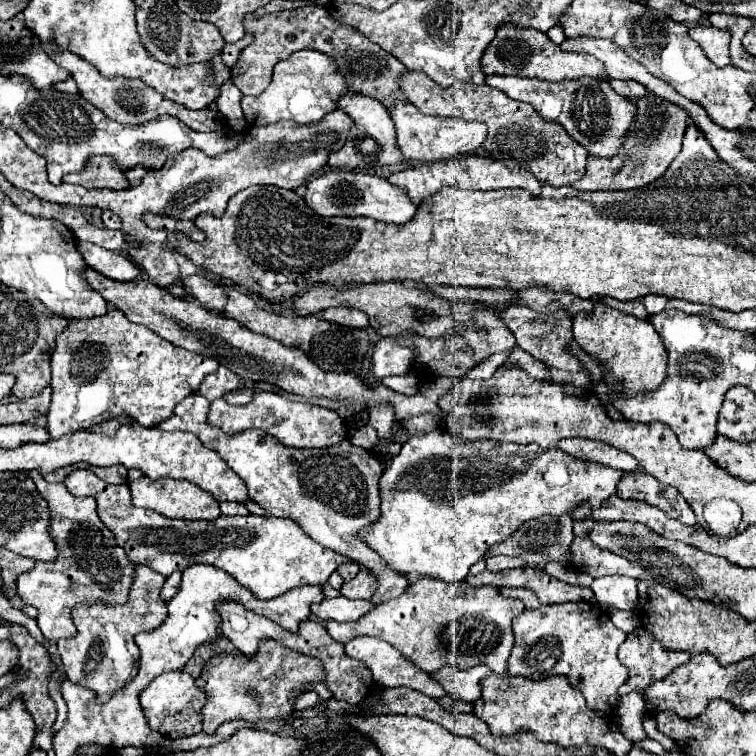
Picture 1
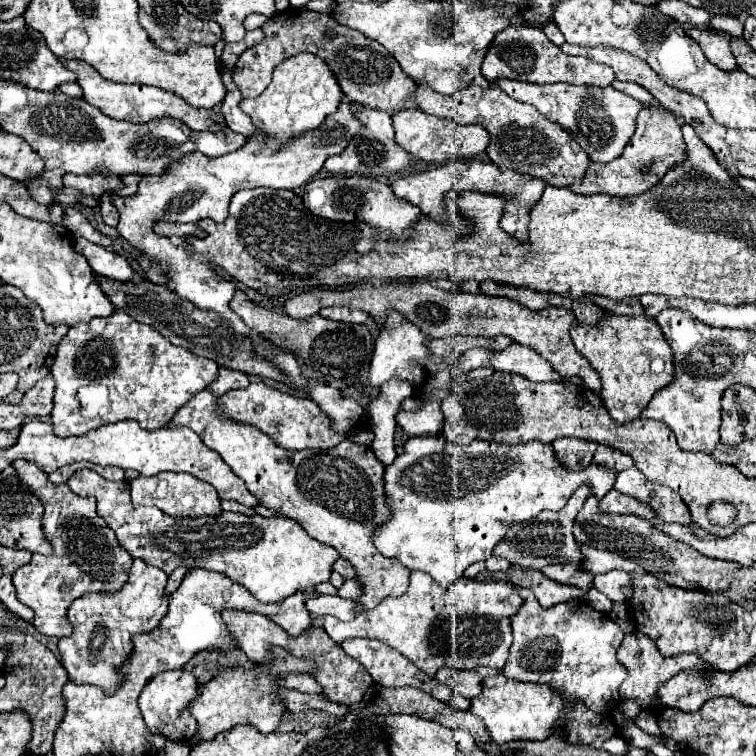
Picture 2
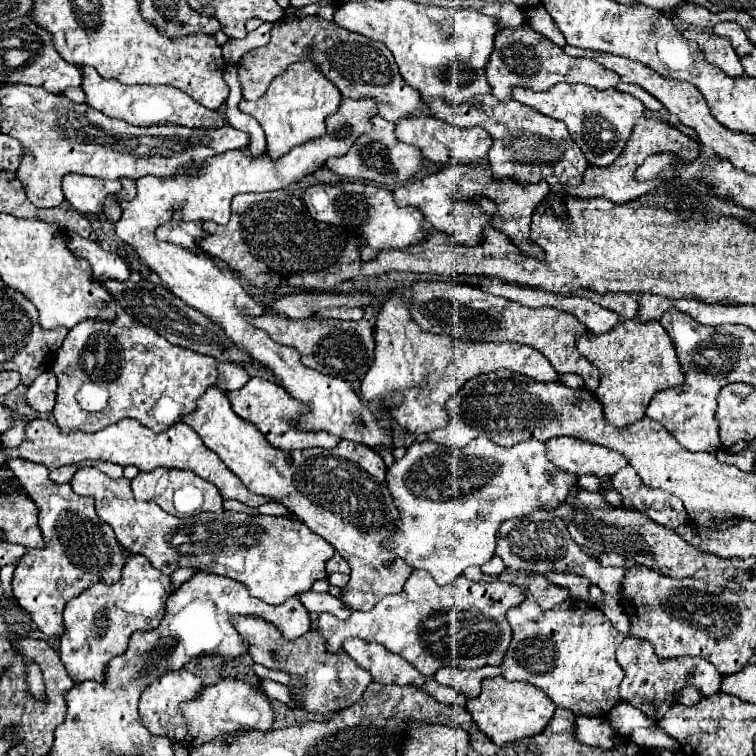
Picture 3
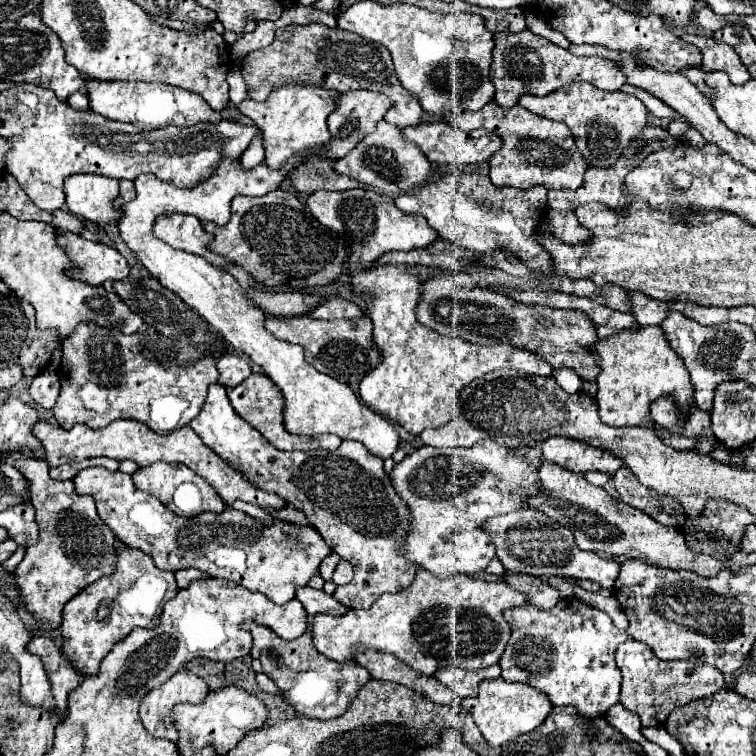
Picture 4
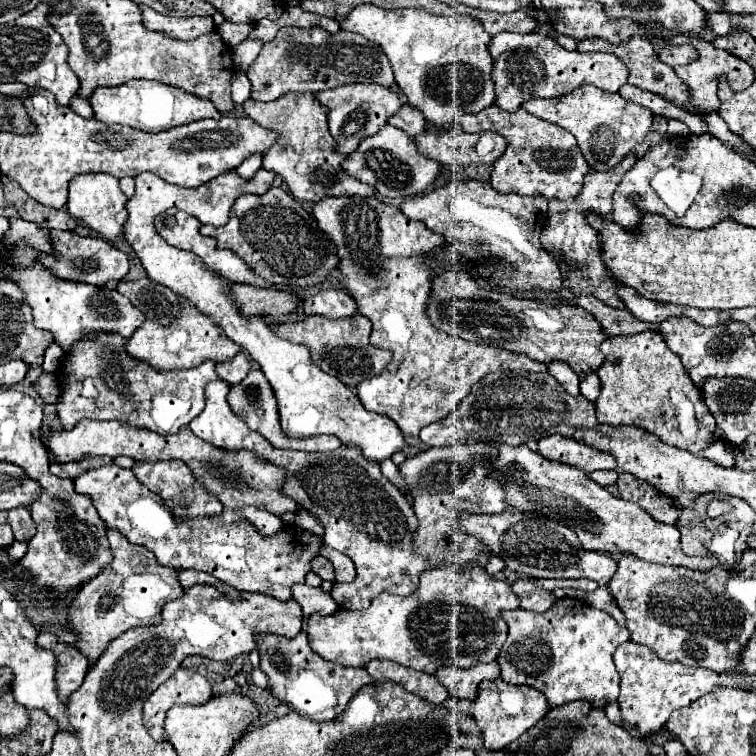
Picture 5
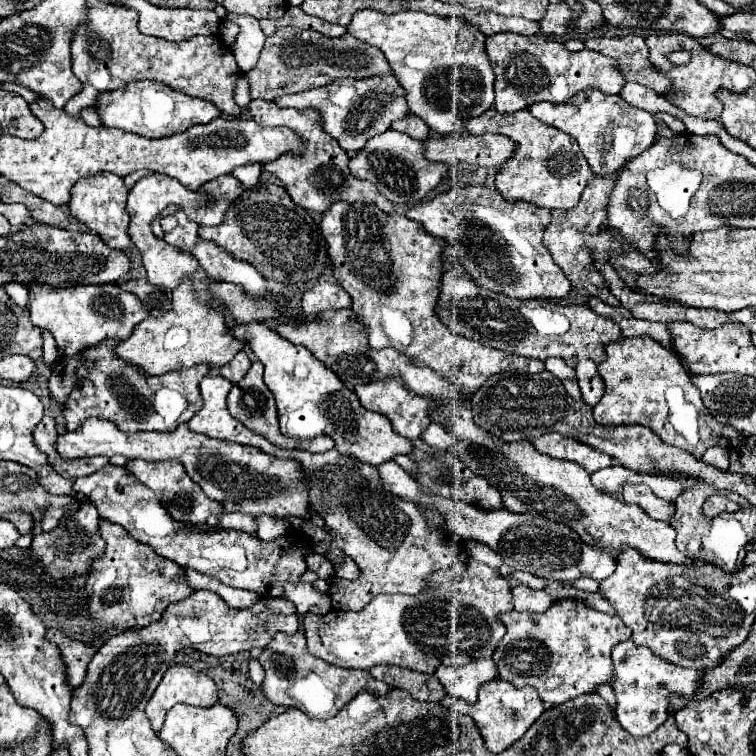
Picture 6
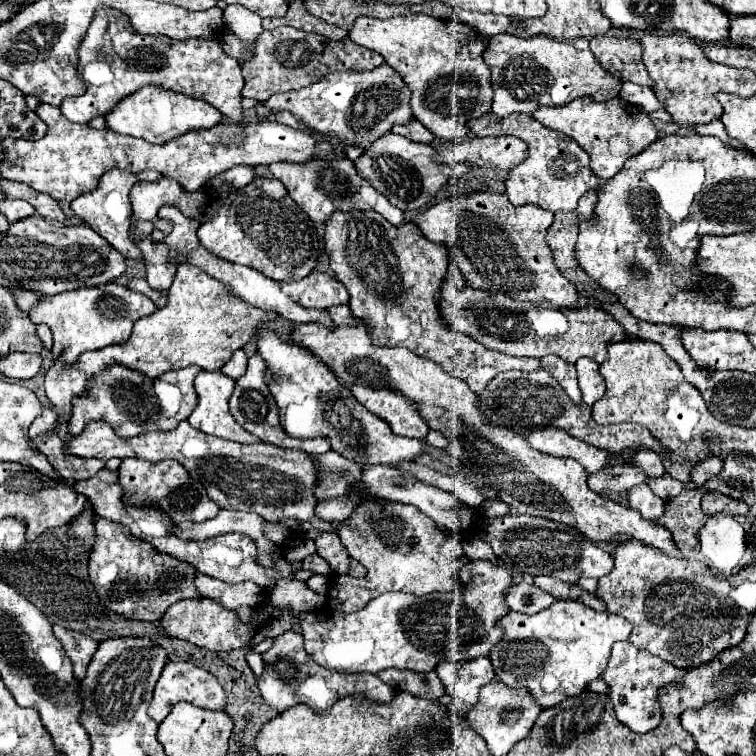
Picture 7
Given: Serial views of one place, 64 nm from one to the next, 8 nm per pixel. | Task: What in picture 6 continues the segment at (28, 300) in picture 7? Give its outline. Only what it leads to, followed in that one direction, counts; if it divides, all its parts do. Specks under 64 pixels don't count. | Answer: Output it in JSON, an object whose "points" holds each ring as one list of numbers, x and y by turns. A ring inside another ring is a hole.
{"points":[[8,282,4,284,4,290,8,292,8,296,18,304,18,306,26,306,28,304,28,288,18,284,18,282]]}

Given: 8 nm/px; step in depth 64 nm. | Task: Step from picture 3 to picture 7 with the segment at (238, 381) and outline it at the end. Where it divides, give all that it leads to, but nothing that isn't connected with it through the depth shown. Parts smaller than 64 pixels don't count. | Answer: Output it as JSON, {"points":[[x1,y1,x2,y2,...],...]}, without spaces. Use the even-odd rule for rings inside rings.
{"points":[[238,350,238,352,234,352,232,358,220,368,220,372,226,374,226,376,230,376,232,380,238,380,238,378,246,372,246,364,248,364,248,356,246,356,242,350]]}

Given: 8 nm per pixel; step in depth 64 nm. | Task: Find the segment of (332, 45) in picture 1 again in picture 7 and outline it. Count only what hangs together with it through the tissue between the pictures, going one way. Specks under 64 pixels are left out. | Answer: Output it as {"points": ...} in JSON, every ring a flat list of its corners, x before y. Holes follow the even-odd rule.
{"points":[[280,26,276,30,262,32,252,60,242,64,242,76,244,76,244,98,254,98,258,102,268,100,268,96,276,92,288,92,288,90,300,90,316,80,320,76,328,76,332,72,348,72,348,70,372,70,384,64,384,58,368,50,364,46,356,46,348,36,340,42,334,42,320,34,308,34,304,30,292,28,292,26],[412,120,412,122,408,122,408,124,402,124,402,126,396,124,396,126,392,128,392,132,400,134,400,136,406,136,406,138,410,138,410,140,414,140,414,142,422,142,422,144,430,144,430,142,434,140,432,132,428,132,428,130,424,128,424,124,416,122,416,120]]}

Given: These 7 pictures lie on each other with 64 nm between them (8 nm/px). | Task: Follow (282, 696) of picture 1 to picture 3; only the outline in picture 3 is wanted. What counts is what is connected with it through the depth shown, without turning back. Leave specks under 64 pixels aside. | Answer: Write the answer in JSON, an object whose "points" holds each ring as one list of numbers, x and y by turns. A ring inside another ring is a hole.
{"points":[[234,678,220,680,212,686,204,686,200,696,196,700,182,702,180,710,190,720,188,736,184,740,186,748,202,746,204,742,210,742,218,736,232,736,240,730,264,730,264,732,268,732,274,724,274,710,272,710,268,696,264,694,264,690,250,684,250,682,234,680]]}

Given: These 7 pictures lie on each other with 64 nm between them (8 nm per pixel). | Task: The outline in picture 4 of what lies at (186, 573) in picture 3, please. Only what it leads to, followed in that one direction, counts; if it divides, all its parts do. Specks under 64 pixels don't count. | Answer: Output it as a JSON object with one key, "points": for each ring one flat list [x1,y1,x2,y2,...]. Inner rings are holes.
{"points":[[188,568,188,570,178,570,174,576,176,576,176,584,178,584,178,588,184,588,184,586,188,586,192,580,202,578,202,576,206,576,206,574,202,574,200,570,192,570,192,568]]}

